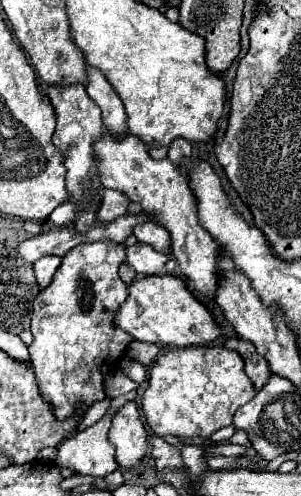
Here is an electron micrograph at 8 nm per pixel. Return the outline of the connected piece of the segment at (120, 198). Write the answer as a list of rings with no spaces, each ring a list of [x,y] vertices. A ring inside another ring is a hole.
[[[105,190],[97,222],[107,226],[109,222],[113,222],[113,218],[125,216],[127,208],[129,208],[129,198],[125,198],[125,194],[121,194],[117,190]]]

